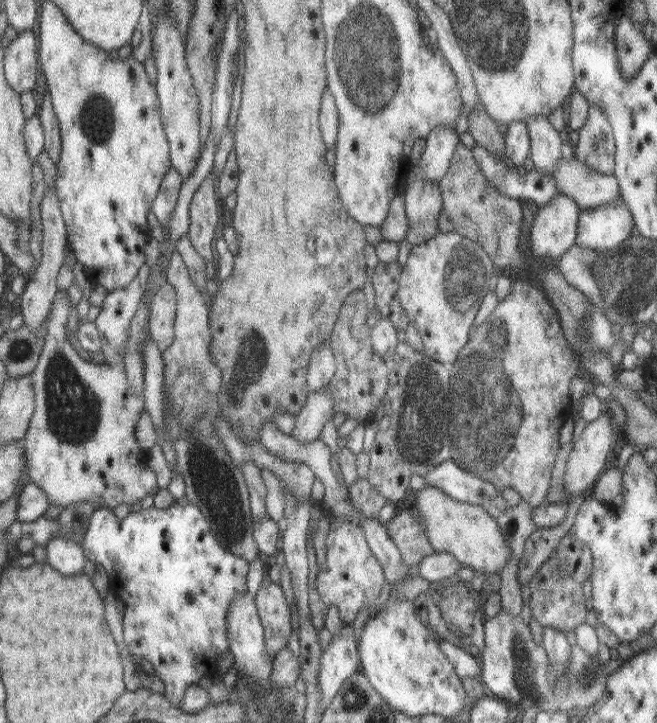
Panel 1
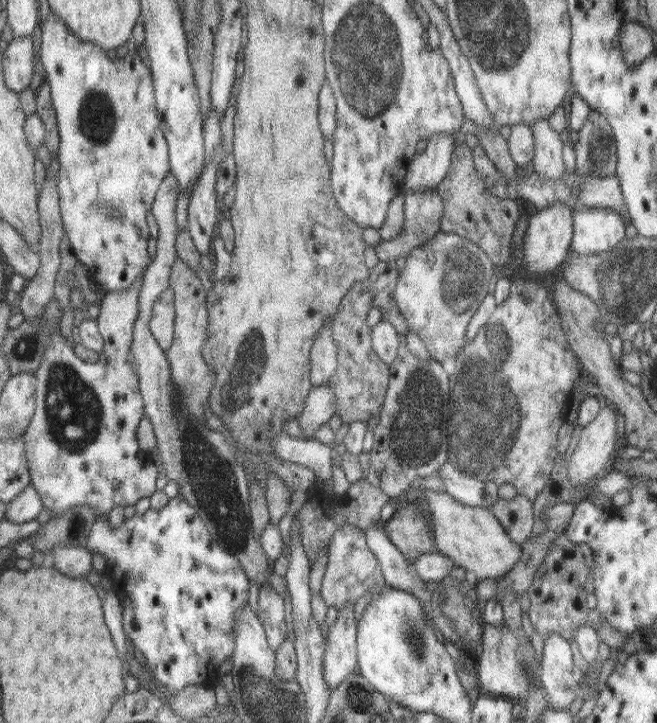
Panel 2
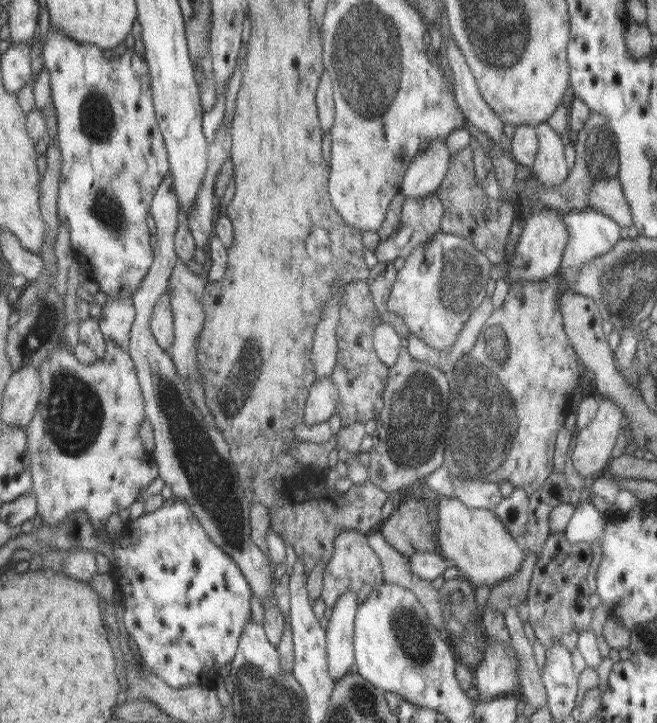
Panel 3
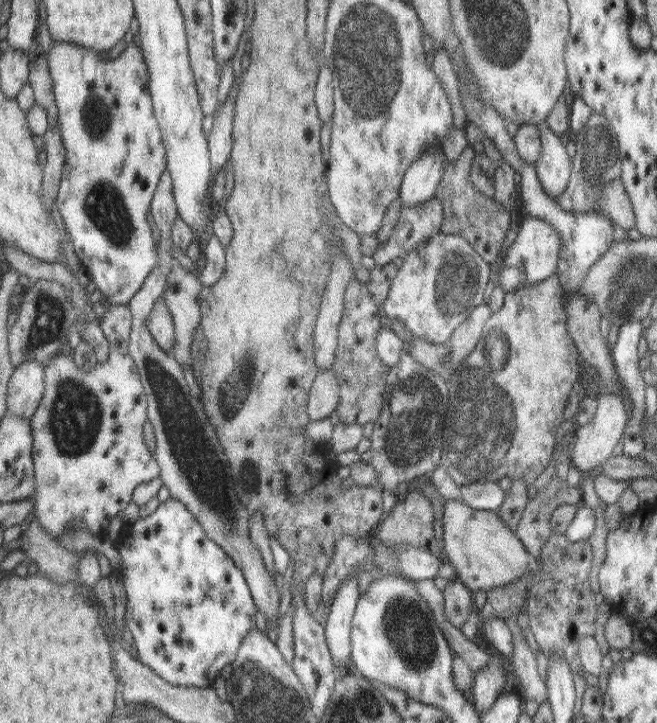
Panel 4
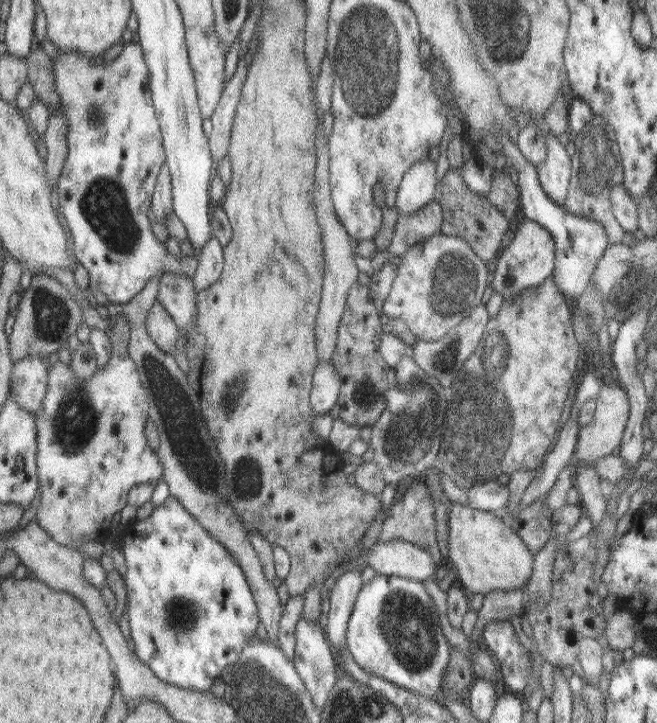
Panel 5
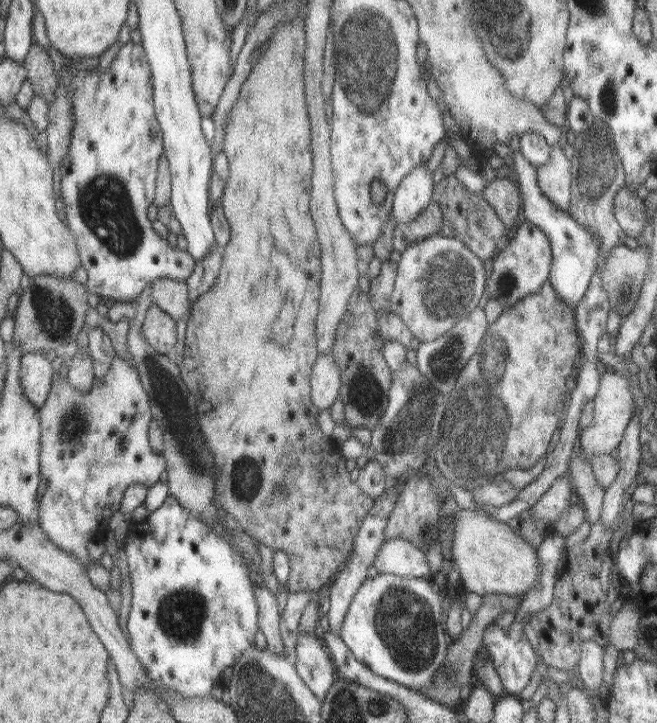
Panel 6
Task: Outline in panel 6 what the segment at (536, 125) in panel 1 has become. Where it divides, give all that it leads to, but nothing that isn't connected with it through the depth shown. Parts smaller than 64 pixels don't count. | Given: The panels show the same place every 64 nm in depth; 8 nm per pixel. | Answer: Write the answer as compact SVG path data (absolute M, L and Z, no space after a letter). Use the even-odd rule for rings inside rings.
M561 144L551 146L551 158L547 164L537 168L537 180L541 192L557 204L557 208L563 208L569 212L569 202L573 198L573 180L575 180L575 162L571 162Z

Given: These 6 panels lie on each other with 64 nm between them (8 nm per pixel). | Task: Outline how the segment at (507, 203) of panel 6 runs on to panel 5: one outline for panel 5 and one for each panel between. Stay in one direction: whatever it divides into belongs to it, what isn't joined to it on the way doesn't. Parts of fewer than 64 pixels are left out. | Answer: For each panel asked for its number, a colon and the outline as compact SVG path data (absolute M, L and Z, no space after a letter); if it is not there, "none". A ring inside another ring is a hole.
5: M497 172L499 176L495 176L491 180L491 192L487 192L487 198L491 204L495 204L503 214L505 218L513 220L515 218L515 212L519 210L521 206L521 192L519 192L519 186L511 184L513 180L509 178L507 172Z

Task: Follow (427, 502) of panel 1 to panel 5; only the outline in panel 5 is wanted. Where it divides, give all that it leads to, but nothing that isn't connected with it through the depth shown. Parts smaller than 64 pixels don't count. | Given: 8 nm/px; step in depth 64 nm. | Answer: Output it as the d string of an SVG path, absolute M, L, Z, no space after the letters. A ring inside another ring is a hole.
M453 502L449 512L449 560L455 566L457 582L463 584L473 594L487 592L511 592L513 588L525 588L533 574L535 554L527 548L527 544L513 532L507 520L501 520L495 512L475 510L465 502Z

